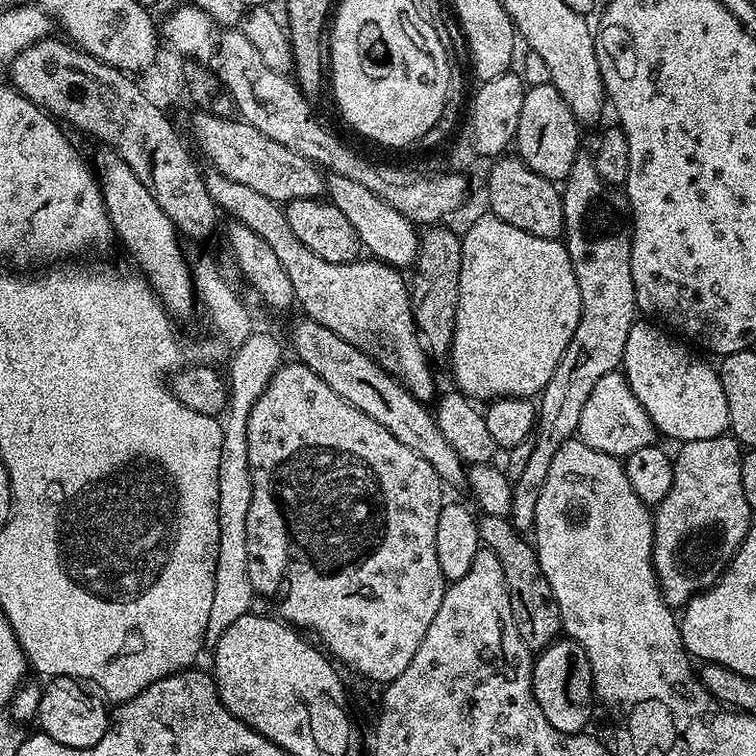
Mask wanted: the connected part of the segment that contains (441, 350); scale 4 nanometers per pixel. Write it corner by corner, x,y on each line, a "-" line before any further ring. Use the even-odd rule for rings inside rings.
432,226
428,233
420,236
420,248
416,252
414,271
410,276
412,316
416,320
416,331
420,333
420,344
429,357
447,357
452,351
452,331
458,310
458,282
462,274
463,239
444,236
440,226

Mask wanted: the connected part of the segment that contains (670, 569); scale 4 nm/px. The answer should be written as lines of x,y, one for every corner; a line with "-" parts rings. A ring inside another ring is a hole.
725,434
714,438
690,440
679,445
680,453
675,453
672,469
674,482
670,494
655,505
654,550
652,565
656,571
656,580
660,584
660,595
669,606
683,606
688,599
705,588
711,588
719,580
725,568
732,560
740,543
746,538
748,529
753,527
754,509
746,502
742,494
742,445
739,440

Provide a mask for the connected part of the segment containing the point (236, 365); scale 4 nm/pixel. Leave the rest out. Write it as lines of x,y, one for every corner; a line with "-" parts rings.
253,330
241,344
235,345
232,356
232,369
227,369
230,391
226,405
226,415
222,420
222,462
218,462
218,558
216,559
216,577
214,578
214,602
210,605
210,618
206,622
205,641
214,642
230,622
249,615
248,608
254,601
252,583
248,573
248,555
246,554
246,510
250,510
250,470
248,469
248,451
246,450
246,422
254,402
262,398
268,380
280,369
280,344
268,332

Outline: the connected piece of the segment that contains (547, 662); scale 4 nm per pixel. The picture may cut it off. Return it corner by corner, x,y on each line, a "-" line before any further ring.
557,638
553,644
539,649
532,661
532,693
546,714
546,722
571,736
583,733
592,720
592,667
586,650
576,640

